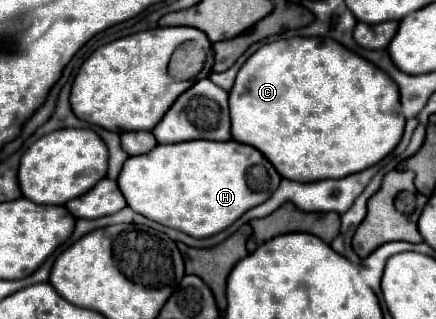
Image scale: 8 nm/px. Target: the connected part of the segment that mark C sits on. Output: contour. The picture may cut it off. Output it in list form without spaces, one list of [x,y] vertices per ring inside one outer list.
[[[294,36],[260,46],[244,62],[230,90],[230,118],[236,142],[258,148],[282,178],[300,182],[340,178],[380,162],[398,146],[406,122],[396,82],[384,70],[332,38],[314,36]]]

